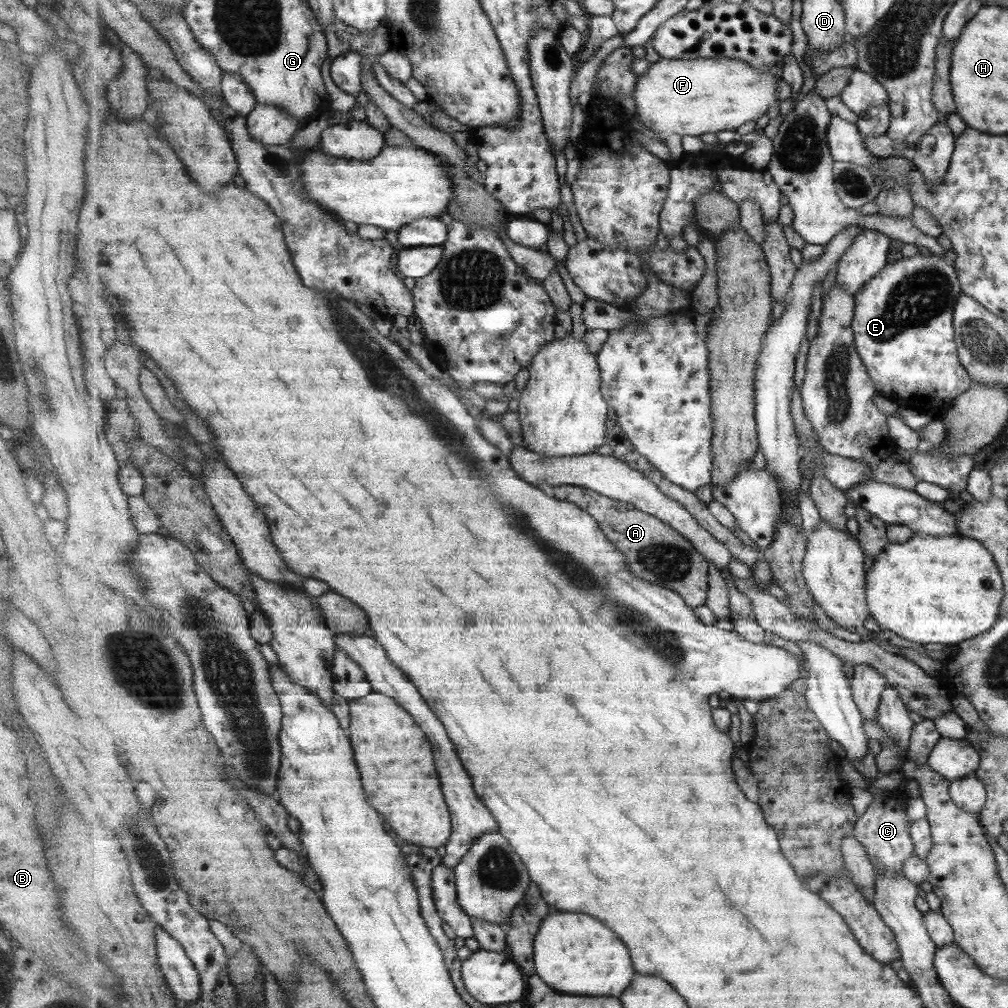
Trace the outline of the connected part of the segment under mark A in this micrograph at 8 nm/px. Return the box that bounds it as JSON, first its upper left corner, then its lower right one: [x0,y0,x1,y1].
[550,485,710,608]

